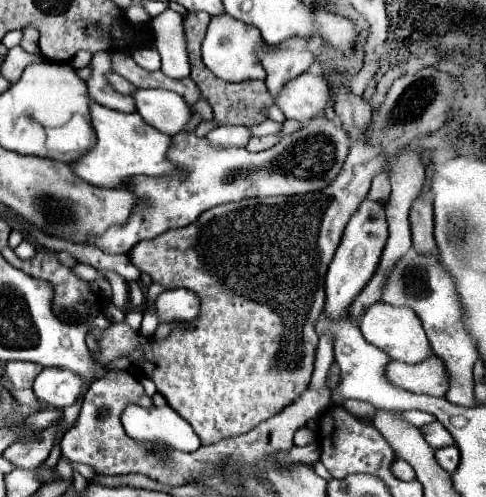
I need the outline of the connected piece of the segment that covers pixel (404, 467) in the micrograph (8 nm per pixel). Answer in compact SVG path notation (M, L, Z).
M397 459L395 463L393 463L393 475L397 477L397 479L401 479L401 481L413 481L415 479L415 471L413 471L413 467L407 463L407 461L403 461L403 459Z

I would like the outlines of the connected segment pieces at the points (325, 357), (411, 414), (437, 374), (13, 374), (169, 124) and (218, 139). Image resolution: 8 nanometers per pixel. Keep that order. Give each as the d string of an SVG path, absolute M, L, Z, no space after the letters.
M321 335L319 347L317 347L317 359L315 359L315 371L313 371L313 387L325 385L327 371L333 363L333 335Z
M401 411L401 415L403 415L405 421L413 423L415 427L423 427L423 425L435 421L435 417L429 415L429 413L425 413L425 411Z
M435 355L417 365L391 361L387 367L387 377L393 385L399 385L401 389L433 397L445 397L451 385L445 363Z
M9 361L5 365L5 375L17 389L31 389L33 379L41 373L41 365L29 361Z
M137 89L133 99L143 121L157 127L157 131L171 137L187 131L193 111L191 105L181 99L181 95L165 89Z
M229 125L229 127L217 127L213 129L207 139L213 145L223 145L223 147L245 147L251 139L251 131L243 125Z

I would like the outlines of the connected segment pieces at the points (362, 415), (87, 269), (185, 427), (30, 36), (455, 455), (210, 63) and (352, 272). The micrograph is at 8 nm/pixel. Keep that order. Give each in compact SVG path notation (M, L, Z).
M345 399L343 407L349 409L355 417L359 417L359 419L369 419L369 421L373 419L373 413L375 413L375 407L373 407L371 403L361 403L361 401L357 401L357 399Z
M79 263L77 267L73 267L73 271L75 271L81 279L85 279L85 281L105 279L105 275L103 275L99 269L95 269L95 267L91 267L91 265L85 265L85 263Z
M129 405L123 413L125 433L143 443L163 443L177 451L199 449L199 437L193 427L177 413L165 407Z
M32 26L22 29L23 39L21 40L20 46L31 54L39 53L38 39L39 32Z
M451 445L451 447L437 449L437 451L435 451L435 459L437 459L437 463L439 463L447 473L453 473L453 471L459 467L459 459L461 459L461 455L459 455L457 447Z
M225 13L211 19L201 47L201 55L205 67L223 81L264 80L266 71L261 67L257 55L259 49L261 49L261 33L253 25L245 25Z
M365 199L359 205L357 213L347 223L343 239L341 239L341 243L339 243L335 255L333 255L333 261L329 265L329 271L327 271L325 313L331 321L337 321L337 319L345 317L345 313L347 313L349 305L353 303L353 299L361 293L361 289L367 285L367 281L375 273L385 243L387 243L387 221L385 221L383 205Z

